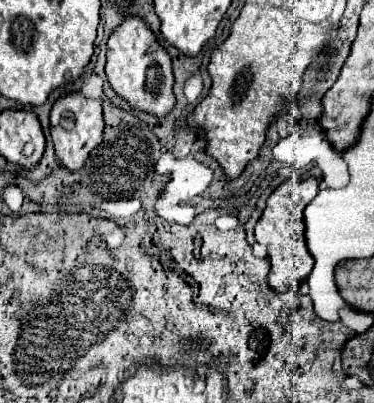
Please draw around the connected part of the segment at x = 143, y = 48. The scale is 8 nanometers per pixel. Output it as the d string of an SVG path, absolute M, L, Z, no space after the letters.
M130 16L124 18L124 22L108 38L106 78L112 90L130 108L152 114L158 120L162 120L176 106L176 96L172 92L174 86L172 60L140 18L130 18Z

